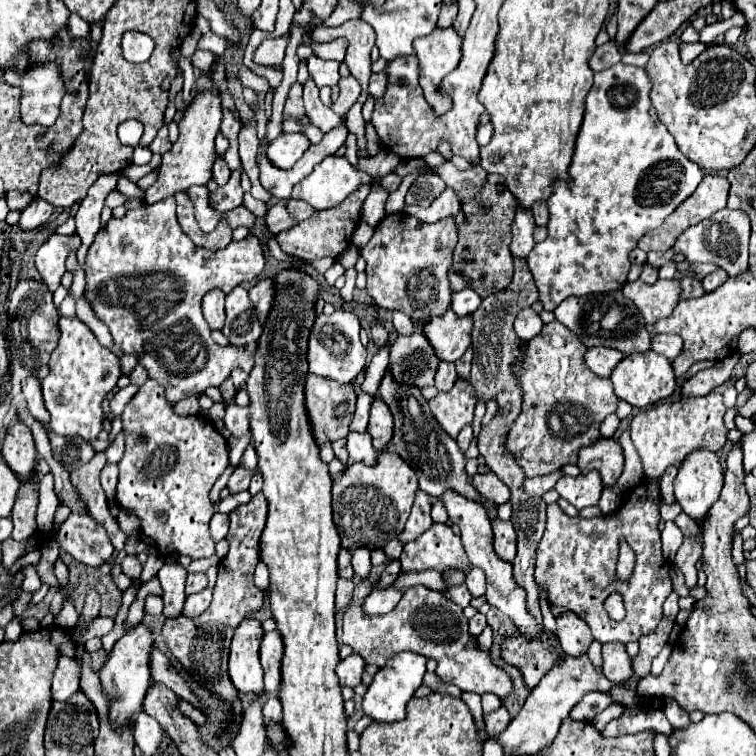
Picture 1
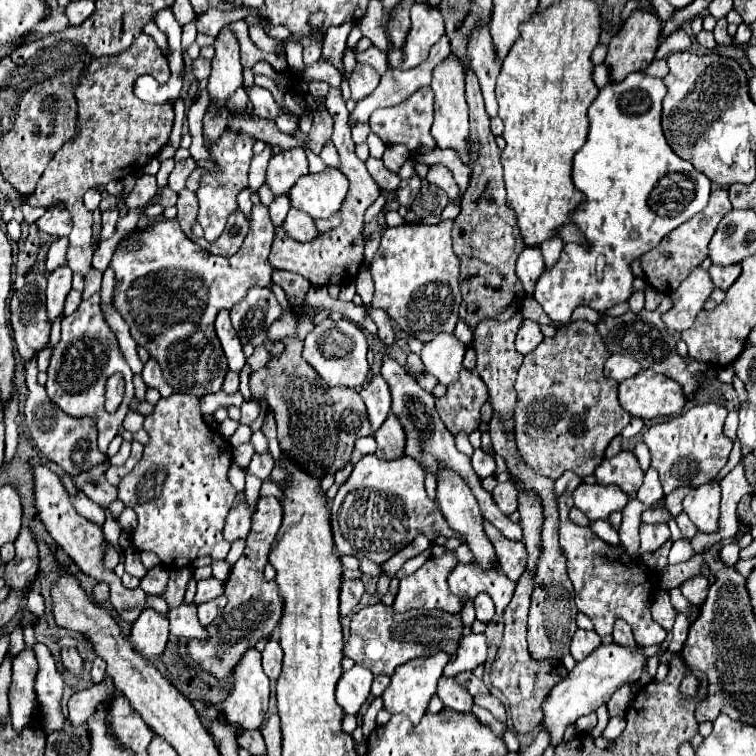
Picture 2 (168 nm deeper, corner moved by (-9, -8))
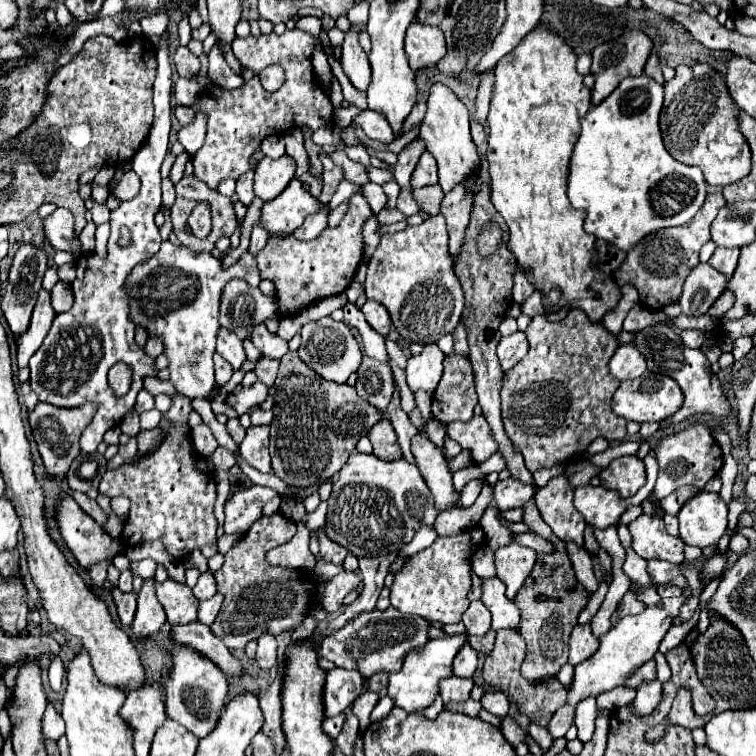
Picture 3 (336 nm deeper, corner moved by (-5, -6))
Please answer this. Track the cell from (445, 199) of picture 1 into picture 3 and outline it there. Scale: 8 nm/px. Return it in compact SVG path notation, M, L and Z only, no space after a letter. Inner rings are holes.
M423 152L421 160L417 162L417 168L413 170L413 176L411 176L411 188L421 188L427 184L437 184L437 182L439 182L439 178L437 178L435 158L429 152Z

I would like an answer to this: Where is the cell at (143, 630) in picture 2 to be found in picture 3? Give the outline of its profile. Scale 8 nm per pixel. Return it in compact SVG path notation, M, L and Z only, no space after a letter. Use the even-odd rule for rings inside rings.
M143 580L143 586L137 592L137 614L131 630L135 630L135 636L149 636L151 632L159 632L165 620L163 606L155 596L155 580Z

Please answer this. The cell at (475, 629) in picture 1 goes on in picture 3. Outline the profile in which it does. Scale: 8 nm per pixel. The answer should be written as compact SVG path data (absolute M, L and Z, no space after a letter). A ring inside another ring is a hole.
M465 644L459 652L459 656L455 656L455 662L453 662L453 674L459 676L459 678L471 678L475 674L475 668L477 668L477 656L475 656L475 650Z

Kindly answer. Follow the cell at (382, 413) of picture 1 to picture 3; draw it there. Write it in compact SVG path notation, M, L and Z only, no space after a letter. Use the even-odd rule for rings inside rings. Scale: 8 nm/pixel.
M383 418L379 424L375 424L369 430L369 440L373 444L373 454L381 460L399 460L401 448L395 436L395 430L387 418Z

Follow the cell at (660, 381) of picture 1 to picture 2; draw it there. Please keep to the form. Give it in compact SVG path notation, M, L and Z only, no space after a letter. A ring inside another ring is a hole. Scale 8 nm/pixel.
M641 370L619 384L619 402L631 416L651 420L681 414L687 398L675 380L653 370Z

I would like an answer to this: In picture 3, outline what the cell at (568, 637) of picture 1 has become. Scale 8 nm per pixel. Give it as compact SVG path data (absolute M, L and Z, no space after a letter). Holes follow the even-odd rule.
M577 624L569 638L569 664L577 666L599 648L599 638L591 632L591 624Z

